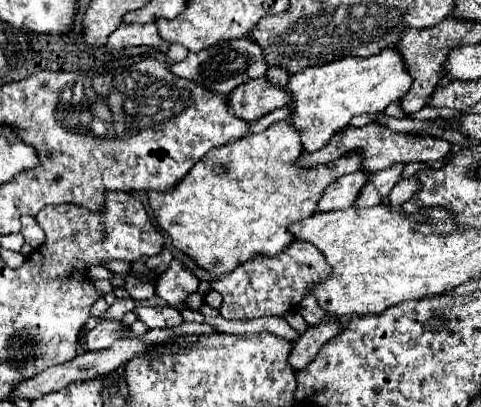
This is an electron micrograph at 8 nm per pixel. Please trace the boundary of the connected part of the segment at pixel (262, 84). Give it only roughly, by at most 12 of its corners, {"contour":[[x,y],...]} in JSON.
{"contour":[[266,77],[234,89],[230,105],[246,121],[288,105],[292,93]]}

